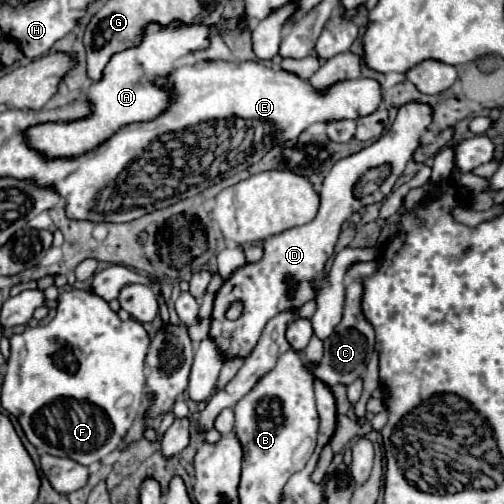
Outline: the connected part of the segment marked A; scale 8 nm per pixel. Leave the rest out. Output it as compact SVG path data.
M151 24L145 30L143 42L137 48L129 48L113 56L105 68L103 80L91 84L87 98L93 102L93 116L89 116L89 120L79 120L73 124L37 124L27 130L29 144L49 158L79 156L81 152L101 144L101 140L109 138L113 132L117 132L117 128L125 124L153 120L153 116L159 116L165 110L165 104L169 104L169 94L155 88L151 80L155 76L167 76L173 70L173 62L177 58L189 54L191 50L207 48L209 34L211 28L207 26L171 24L169 28L157 28L157 24Z

